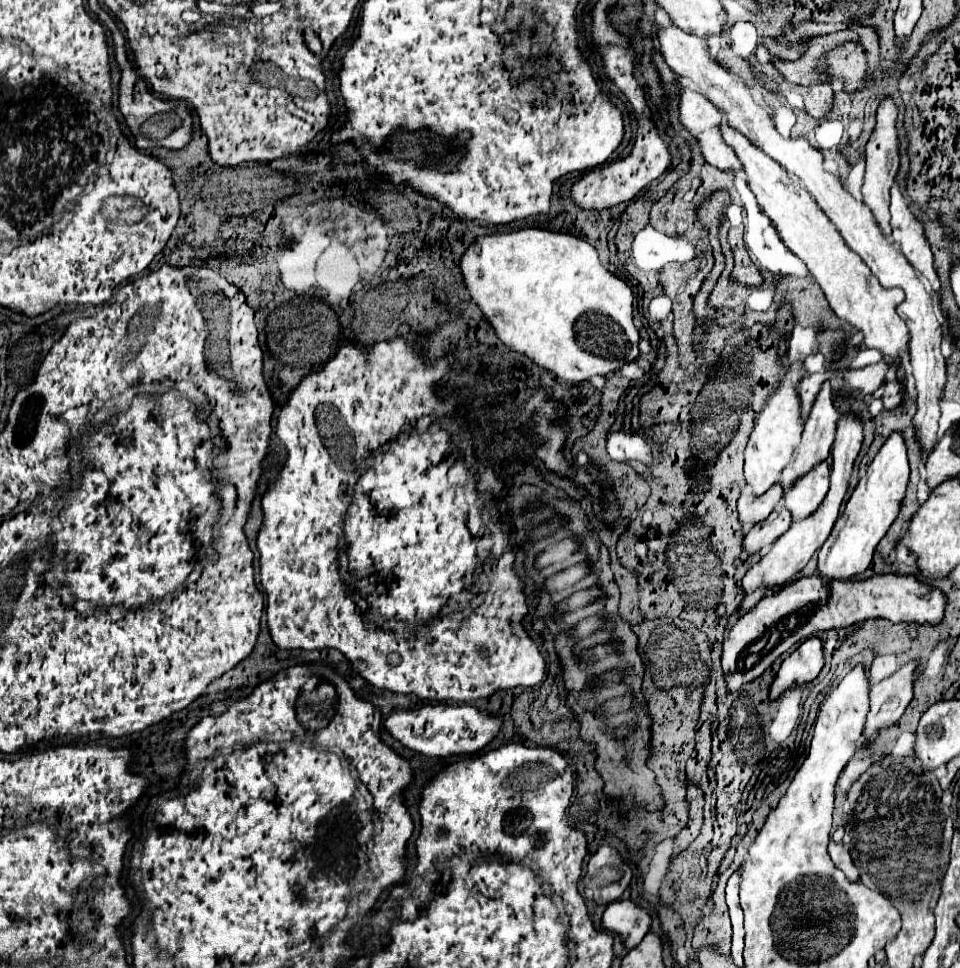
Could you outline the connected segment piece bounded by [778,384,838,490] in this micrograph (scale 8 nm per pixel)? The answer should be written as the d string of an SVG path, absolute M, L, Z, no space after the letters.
M824 384L806 420L802 442L794 450L790 464L780 474L778 484L784 490L788 490L800 476L808 474L818 462L830 456L836 422L838 422L838 412L830 396L830 384Z

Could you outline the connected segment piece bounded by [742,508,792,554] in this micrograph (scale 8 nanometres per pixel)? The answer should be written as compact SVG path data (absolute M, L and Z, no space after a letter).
M786 508L774 510L764 522L752 526L752 530L744 534L742 548L748 554L758 554L762 548L770 546L778 536L782 536L790 528L790 524L792 524L792 518Z

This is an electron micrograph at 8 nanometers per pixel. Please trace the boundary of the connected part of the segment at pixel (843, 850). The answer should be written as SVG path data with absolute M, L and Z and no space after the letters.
M830 840L830 844L828 844L828 854L830 854L832 862L848 876L848 880L858 880L858 870L856 870L856 866L854 866L854 862L852 862L852 856L850 856L848 848L846 848L842 842Z

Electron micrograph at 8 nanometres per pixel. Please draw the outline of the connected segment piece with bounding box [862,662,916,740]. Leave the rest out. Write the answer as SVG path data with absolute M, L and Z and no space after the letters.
M908 662L900 670L896 670L890 678L870 686L870 712L866 716L864 738L870 740L882 730L892 728L900 716L904 714L906 706L912 700L912 672L916 662Z

